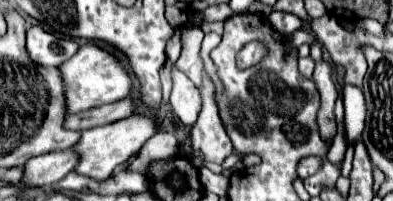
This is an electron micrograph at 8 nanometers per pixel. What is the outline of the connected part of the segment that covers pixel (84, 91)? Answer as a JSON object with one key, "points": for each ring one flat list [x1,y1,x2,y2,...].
{"points":[[94,42,80,46,80,50,68,62,60,66,60,72,64,78,64,86,66,86,66,106,70,114,90,110,102,104,118,102,130,96,132,92,132,76,126,70,124,62,112,52,106,52,104,48,96,46]]}

